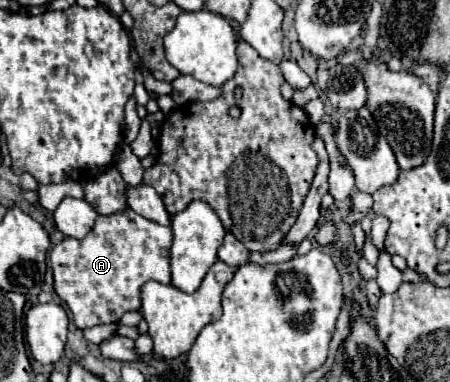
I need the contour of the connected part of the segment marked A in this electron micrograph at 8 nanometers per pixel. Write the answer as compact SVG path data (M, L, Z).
M132 209L114 215L98 215L84 239L66 237L54 245L50 263L54 269L54 289L72 311L78 329L120 321L122 313L138 311L138 289L146 281L170 283L172 229L144 219Z

